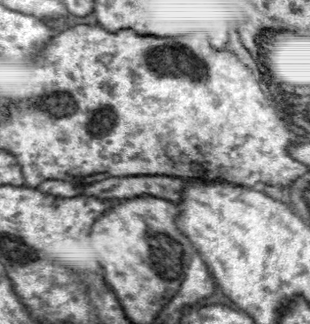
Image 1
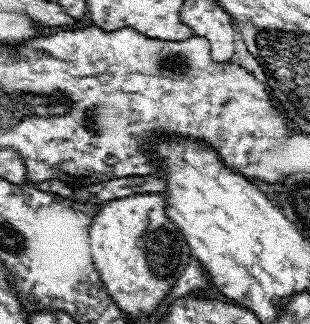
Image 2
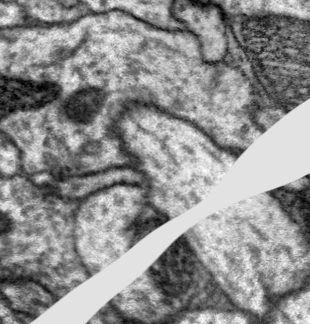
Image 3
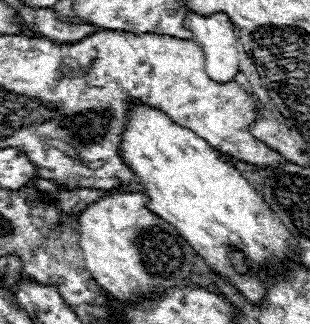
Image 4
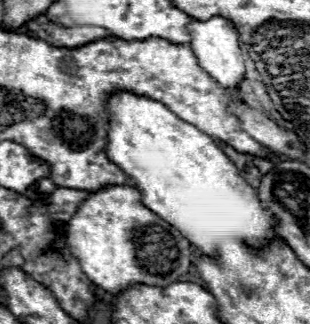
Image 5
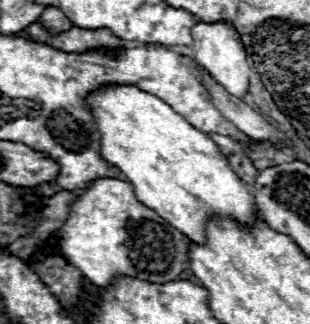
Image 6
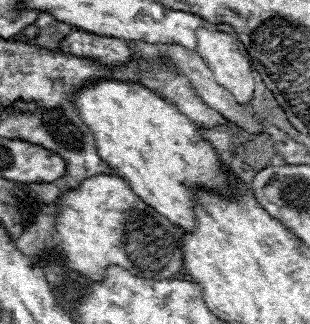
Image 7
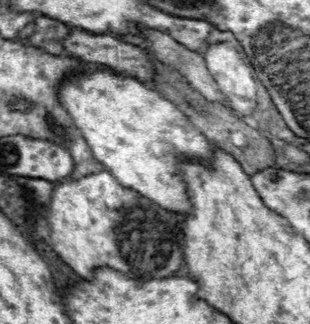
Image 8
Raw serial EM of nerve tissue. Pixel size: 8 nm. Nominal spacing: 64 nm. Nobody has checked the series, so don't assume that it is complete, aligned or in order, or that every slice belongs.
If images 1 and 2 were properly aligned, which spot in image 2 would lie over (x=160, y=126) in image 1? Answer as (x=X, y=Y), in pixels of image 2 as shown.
(x=162, y=123)

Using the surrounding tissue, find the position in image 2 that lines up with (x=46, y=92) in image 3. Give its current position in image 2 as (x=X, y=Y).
(x=55, y=104)

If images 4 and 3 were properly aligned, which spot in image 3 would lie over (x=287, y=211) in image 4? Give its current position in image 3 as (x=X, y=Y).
(x=305, y=220)

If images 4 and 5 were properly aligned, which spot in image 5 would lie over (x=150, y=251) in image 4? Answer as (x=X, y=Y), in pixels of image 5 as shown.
(x=149, y=251)

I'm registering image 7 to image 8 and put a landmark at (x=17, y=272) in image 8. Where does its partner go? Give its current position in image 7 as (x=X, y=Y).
(x=13, y=274)

